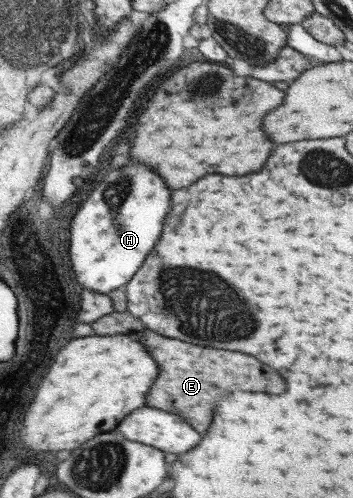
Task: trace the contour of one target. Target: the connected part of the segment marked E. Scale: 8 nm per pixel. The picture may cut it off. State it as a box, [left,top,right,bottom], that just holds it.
[139,329,285,433]

